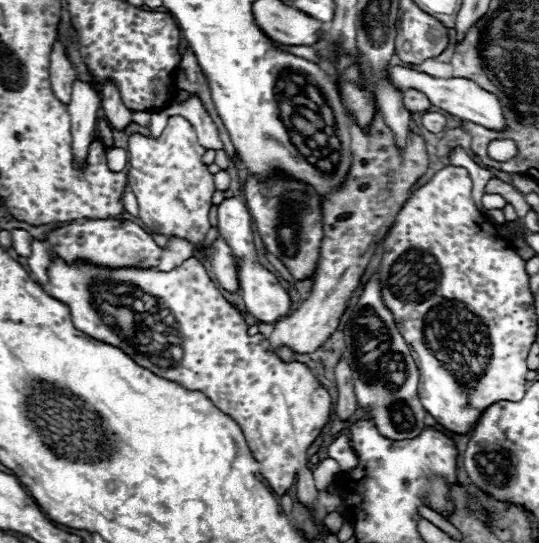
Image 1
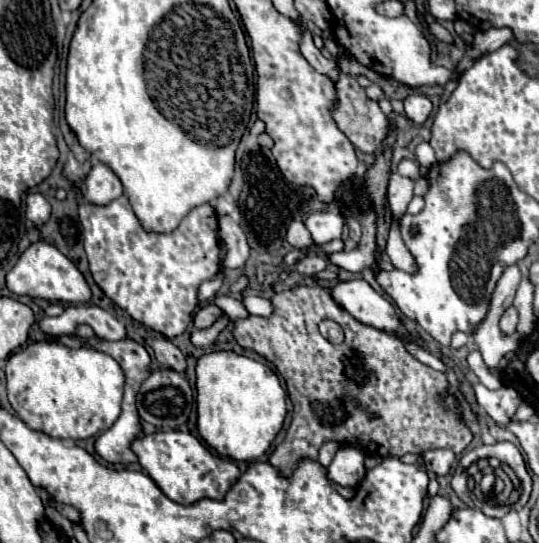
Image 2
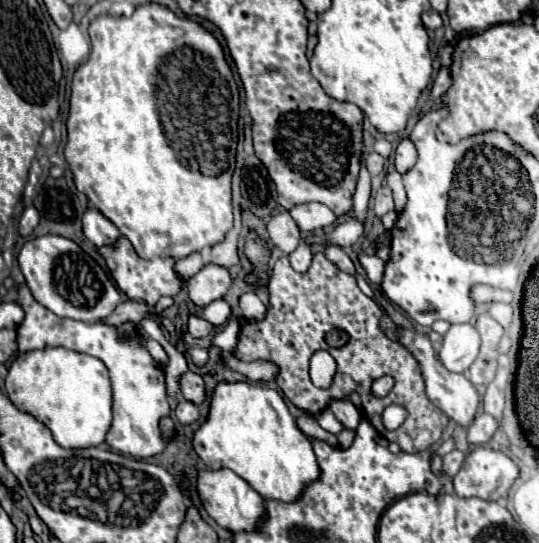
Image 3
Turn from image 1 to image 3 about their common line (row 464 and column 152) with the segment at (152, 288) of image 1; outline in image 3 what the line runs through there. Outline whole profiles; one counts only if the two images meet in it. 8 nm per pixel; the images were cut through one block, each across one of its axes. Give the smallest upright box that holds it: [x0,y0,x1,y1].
[98,238,182,306]

